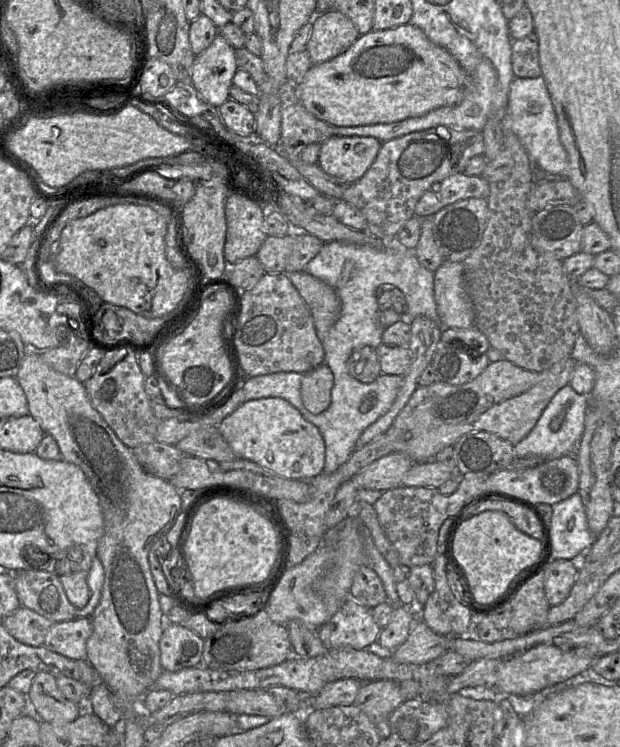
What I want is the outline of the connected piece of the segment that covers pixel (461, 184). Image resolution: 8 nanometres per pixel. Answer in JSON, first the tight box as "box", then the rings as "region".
{"box":[415,172,490,217],"region":[[[464,172],[453,174],[434,183],[418,200],[415,216],[432,217],[447,205],[468,198],[485,198],[490,194],[490,184],[482,176],[469,176]]]}

